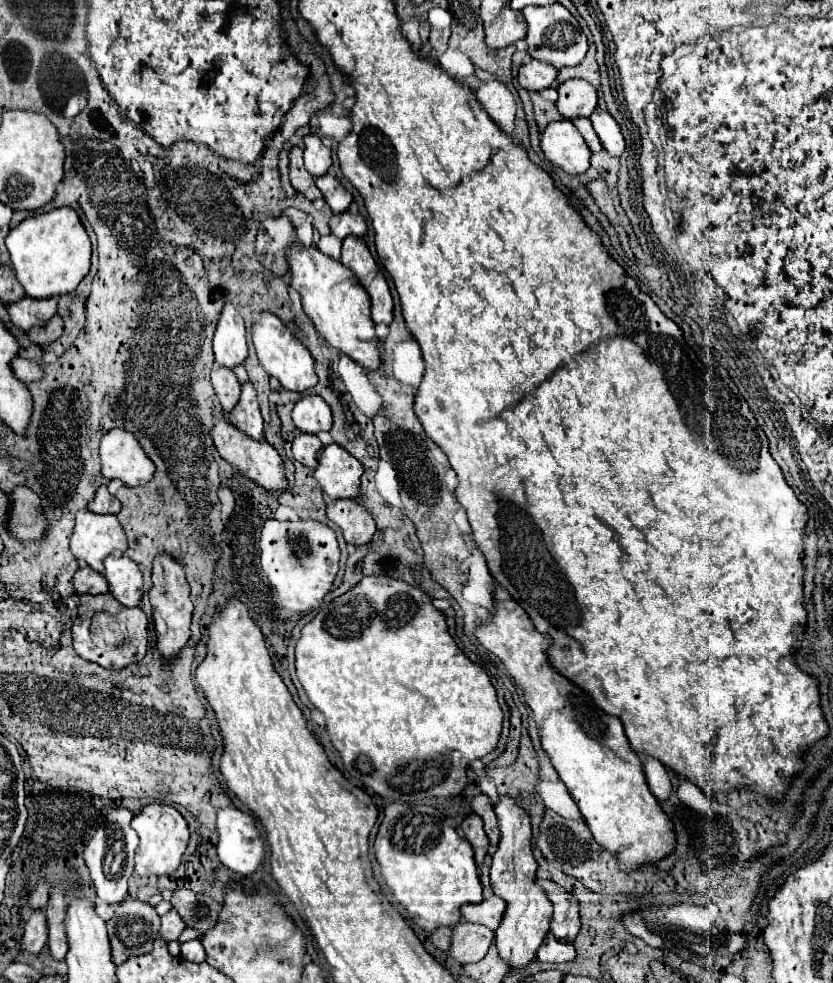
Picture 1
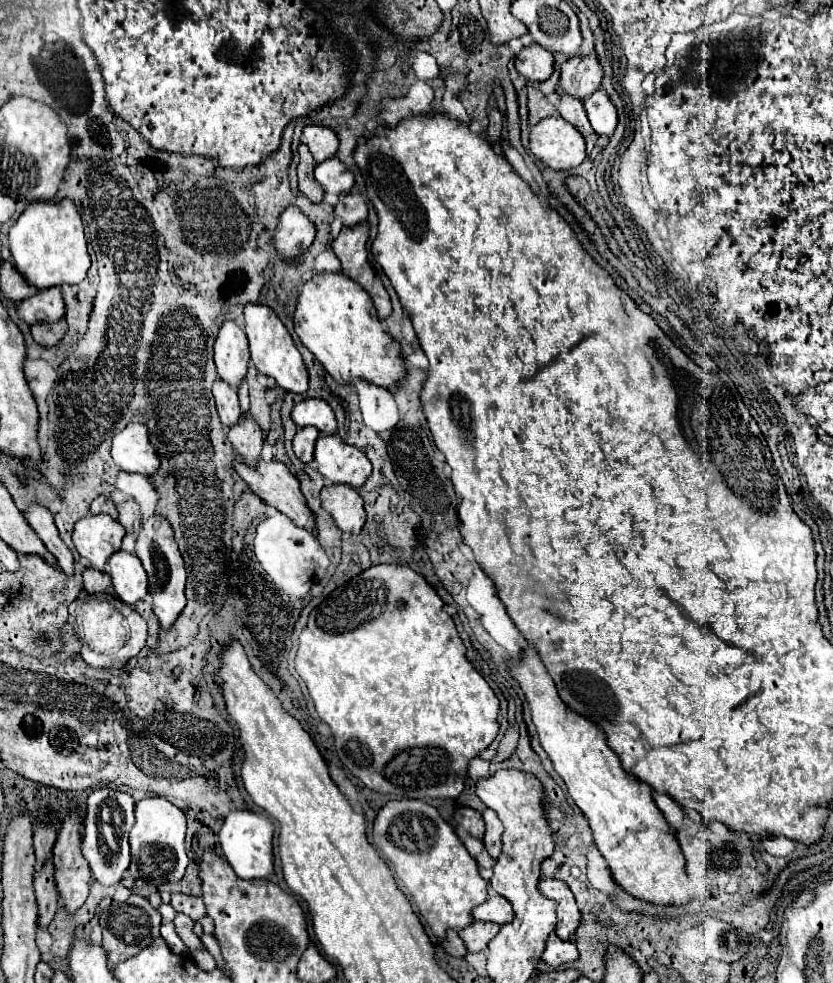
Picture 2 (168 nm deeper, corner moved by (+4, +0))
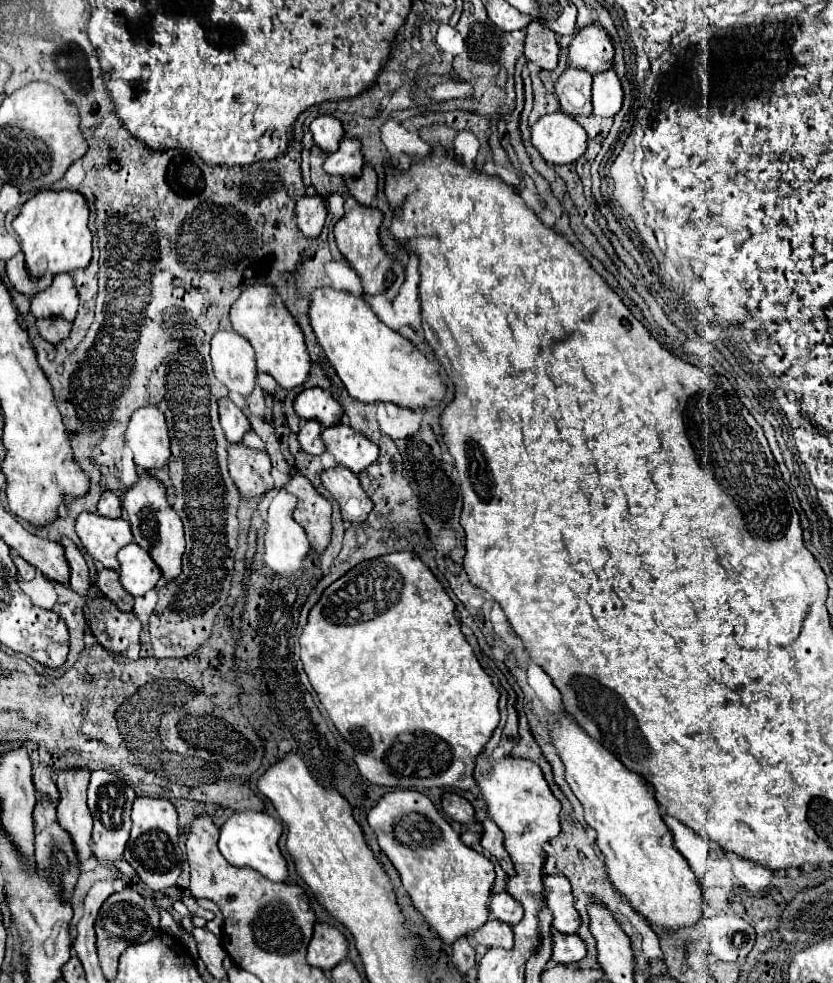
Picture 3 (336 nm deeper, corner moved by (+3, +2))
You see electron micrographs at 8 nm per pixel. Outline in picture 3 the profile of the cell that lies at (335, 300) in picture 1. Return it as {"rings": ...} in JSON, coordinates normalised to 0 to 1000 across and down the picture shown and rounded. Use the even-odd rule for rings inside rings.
{"rings":[[[397,292],[378,294],[376,296],[376,306],[373,306],[373,333],[381,341],[383,351],[388,353],[393,365],[397,367],[400,375],[405,377],[407,386],[417,394],[419,402],[433,410],[472,410],[477,414],[486,416],[515,416],[522,414],[525,410],[532,408],[537,394],[525,379],[522,371],[484,341],[465,333],[438,308],[438,304],[426,302],[414,296],[405,296]]]}

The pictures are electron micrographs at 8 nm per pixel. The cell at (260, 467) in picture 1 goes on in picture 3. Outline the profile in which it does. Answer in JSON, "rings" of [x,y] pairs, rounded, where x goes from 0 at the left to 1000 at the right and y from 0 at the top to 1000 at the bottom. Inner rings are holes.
{"rings":[[[361,481],[352,483],[342,493],[347,502],[359,508],[354,518],[354,530],[364,534],[376,563],[388,563],[397,550],[397,512],[383,504],[373,489]]]}

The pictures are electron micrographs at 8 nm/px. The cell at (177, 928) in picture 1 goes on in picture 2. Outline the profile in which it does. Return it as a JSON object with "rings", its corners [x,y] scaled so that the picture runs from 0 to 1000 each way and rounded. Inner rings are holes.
{"rings":[[[214,929],[211,933],[209,933],[209,943],[211,943],[211,949],[216,951],[216,955],[223,959],[223,963],[226,965],[242,965],[245,961],[242,961],[242,957],[230,949],[230,943],[233,943],[233,937],[228,935],[228,933],[223,933],[223,931],[218,931],[218,929]]]}

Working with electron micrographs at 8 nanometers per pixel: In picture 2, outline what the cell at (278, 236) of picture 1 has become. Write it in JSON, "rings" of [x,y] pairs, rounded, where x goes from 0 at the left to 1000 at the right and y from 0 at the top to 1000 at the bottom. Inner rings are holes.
{"rings":[[[348,209],[334,223],[334,229],[327,239],[327,249],[334,255],[334,259],[351,266],[372,251],[377,239],[377,229],[360,217],[358,211]]]}

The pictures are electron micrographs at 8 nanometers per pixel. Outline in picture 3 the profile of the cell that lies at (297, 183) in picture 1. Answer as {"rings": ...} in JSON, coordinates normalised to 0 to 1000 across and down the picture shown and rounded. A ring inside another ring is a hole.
{"rings":[[[383,150],[373,152],[373,186],[383,198],[397,198],[397,196],[417,196],[417,188],[409,178],[390,178],[388,164],[393,162],[393,156],[388,156]]]}

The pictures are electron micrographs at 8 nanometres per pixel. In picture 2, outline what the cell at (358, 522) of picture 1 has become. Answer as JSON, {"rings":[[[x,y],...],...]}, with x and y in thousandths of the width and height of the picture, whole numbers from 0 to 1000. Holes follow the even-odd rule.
{"rings":[[[394,493],[387,497],[387,516],[399,524],[403,536],[411,542],[430,544],[437,530],[437,510],[427,497],[418,493]]]}

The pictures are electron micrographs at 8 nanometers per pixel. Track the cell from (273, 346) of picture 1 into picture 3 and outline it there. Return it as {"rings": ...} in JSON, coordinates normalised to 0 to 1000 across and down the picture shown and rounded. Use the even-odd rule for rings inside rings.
{"rings":[[[304,290],[289,298],[277,312],[277,335],[304,351],[309,377],[323,379],[340,396],[352,396],[366,390],[373,365],[364,347],[364,337],[325,290]]]}

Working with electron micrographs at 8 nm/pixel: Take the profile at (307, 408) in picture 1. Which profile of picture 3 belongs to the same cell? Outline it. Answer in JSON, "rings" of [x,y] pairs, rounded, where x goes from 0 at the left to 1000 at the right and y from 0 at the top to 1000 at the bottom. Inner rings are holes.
{"rings":[[[373,394],[354,404],[354,420],[361,426],[378,426],[388,434],[397,434],[409,430],[412,414],[393,396]]]}

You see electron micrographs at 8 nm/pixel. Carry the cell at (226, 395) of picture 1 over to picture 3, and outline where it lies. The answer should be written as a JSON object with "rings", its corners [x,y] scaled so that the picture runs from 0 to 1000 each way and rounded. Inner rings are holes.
{"rings":[[[265,406],[263,410],[263,426],[275,451],[289,451],[292,443],[301,438],[301,430],[297,422],[275,406]]]}

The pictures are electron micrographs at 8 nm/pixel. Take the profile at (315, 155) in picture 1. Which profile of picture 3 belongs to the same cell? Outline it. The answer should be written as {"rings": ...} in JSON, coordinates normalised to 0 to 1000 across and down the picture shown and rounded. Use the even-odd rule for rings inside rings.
{"rings":[[[385,117],[373,125],[373,135],[390,156],[400,156],[407,152],[407,143],[412,141],[412,127],[400,117]]]}

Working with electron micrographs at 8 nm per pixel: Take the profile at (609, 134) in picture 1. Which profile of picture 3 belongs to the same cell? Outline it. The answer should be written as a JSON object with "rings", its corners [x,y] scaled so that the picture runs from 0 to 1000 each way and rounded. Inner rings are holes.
{"rings":[[[733,68],[712,78],[712,115],[721,119],[736,119],[743,115],[748,105],[745,82]]]}

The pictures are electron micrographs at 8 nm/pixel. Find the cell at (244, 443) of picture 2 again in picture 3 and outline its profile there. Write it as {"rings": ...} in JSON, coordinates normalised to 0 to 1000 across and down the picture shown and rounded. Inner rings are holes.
{"rings":[[[292,453],[275,455],[275,481],[292,508],[306,508],[325,499],[325,469],[321,461],[301,459]]]}

